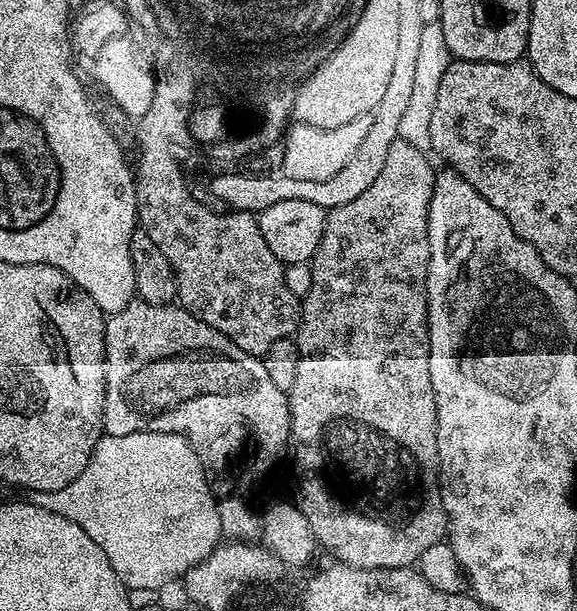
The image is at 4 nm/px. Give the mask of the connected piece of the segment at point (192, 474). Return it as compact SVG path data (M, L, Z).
M178 433L102 435L95 447L95 451L91 455L91 459L87 463L87 467L83 467L83 471L79 471L79 475L75 479L71 479L71 483L67 483L67 487L63 487L59 491L30 492L27 499L35 507L43 507L43 511L51 511L55 515L63 515L67 519L71 519L71 523L79 523L79 527L83 527L83 531L87 531L87 535L91 535L91 539L95 539L99 551L103 551L103 555L107 555L107 559L122 585L130 590L161 589L172 577L177 577L177 579L184 578L185 572L199 564L207 555L213 553L222 540L221 517L217 514L215 497L209 494L208 480L210 481L210 478L207 476L206 469L201 466L201 461L197 458L197 452L190 447L188 439L183 435Z

